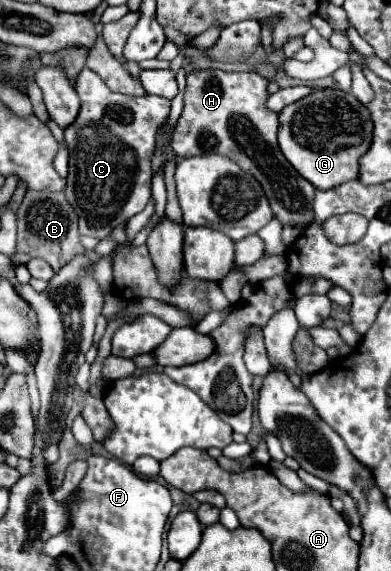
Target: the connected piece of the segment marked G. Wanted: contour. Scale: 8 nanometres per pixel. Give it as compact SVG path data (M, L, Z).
M339 87L319 89L279 113L279 147L285 159L317 189L357 179L359 157L371 145L373 123L367 107Z

